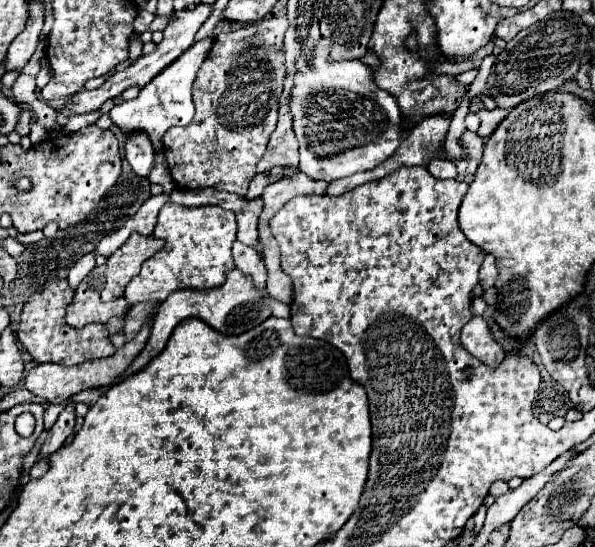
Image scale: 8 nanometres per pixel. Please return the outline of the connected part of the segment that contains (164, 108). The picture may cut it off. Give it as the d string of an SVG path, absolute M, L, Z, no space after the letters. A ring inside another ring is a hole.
M203 39L193 43L171 67L161 71L147 87L141 89L141 93L133 101L123 101L121 105L115 105L111 109L111 119L113 123L125 133L147 133L153 151L161 153L163 151L163 135L169 127L173 125L187 125L193 119L193 101L191 101L191 85L195 81L195 75L201 67L201 63L207 57L207 51L211 49L211 39Z

